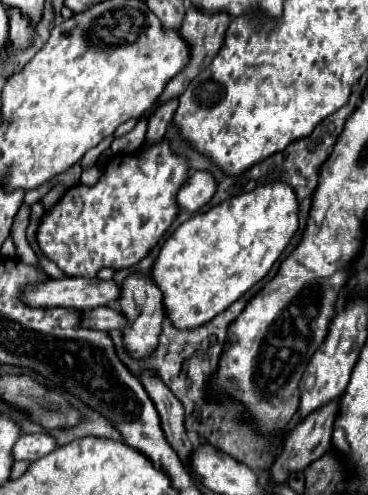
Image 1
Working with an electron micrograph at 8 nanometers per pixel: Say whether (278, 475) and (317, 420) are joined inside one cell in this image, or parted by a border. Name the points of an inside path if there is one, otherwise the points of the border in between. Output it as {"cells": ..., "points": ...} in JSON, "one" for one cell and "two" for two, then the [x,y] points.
{"cells":"one","points":[[311,418],[316,416]]}

